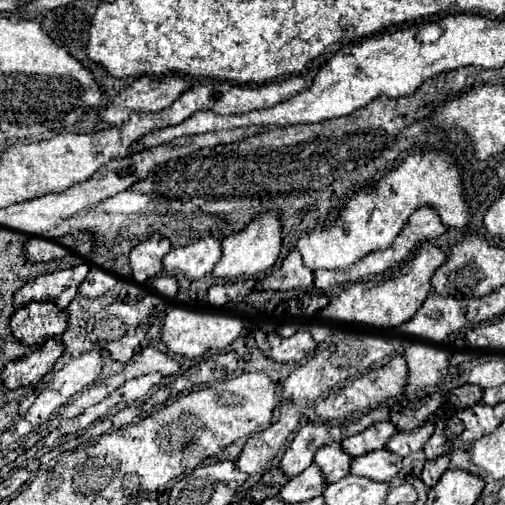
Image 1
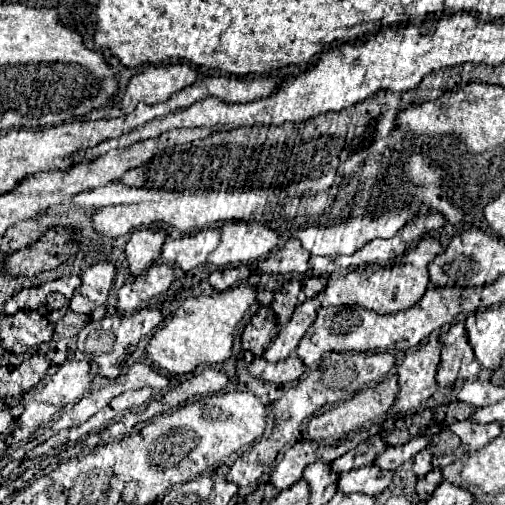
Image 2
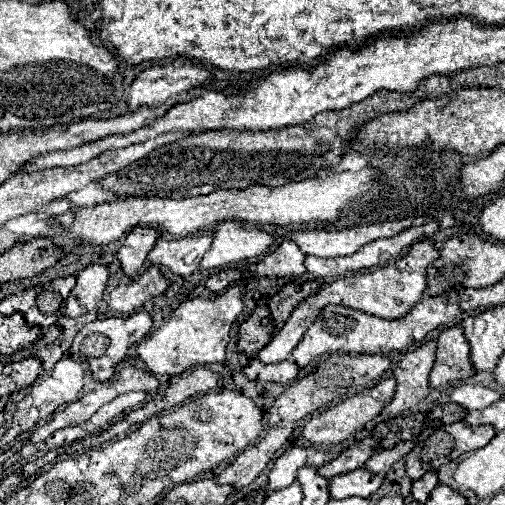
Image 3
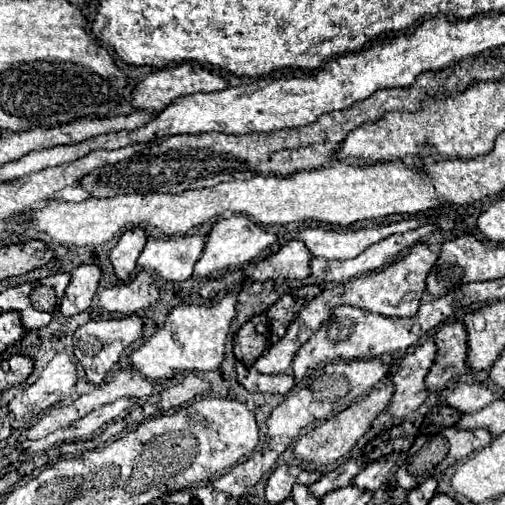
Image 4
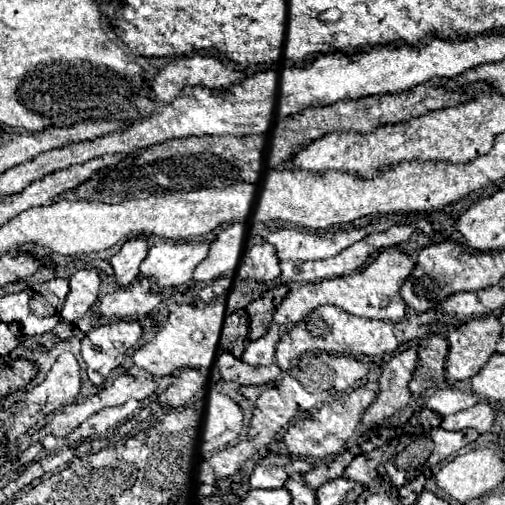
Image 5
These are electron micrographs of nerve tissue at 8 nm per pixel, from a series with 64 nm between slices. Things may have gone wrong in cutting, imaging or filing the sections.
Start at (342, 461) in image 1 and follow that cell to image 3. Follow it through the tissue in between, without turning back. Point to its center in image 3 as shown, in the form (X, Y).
(317, 491)

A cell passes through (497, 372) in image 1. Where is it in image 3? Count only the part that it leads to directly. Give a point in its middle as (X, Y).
(472, 398)

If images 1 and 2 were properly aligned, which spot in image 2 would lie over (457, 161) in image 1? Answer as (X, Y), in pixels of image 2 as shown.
(459, 152)

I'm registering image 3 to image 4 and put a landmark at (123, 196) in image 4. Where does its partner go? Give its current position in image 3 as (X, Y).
(126, 199)

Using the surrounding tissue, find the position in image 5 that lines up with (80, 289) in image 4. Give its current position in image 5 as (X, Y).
(86, 293)

